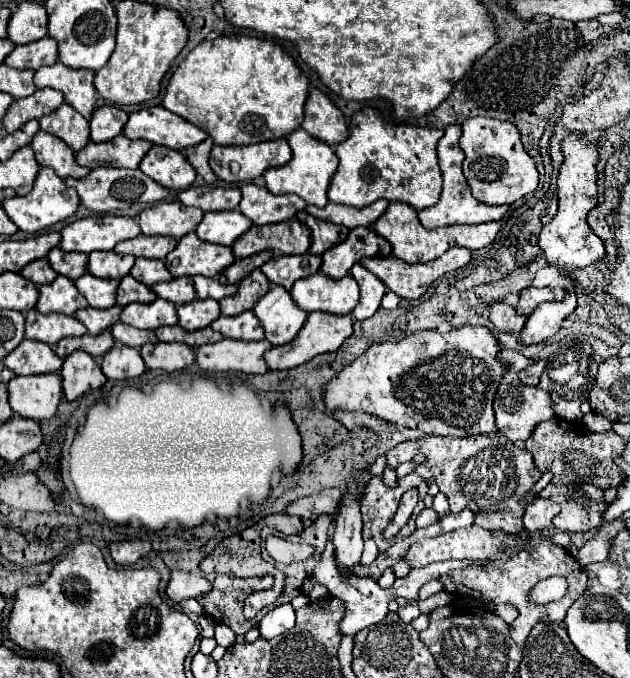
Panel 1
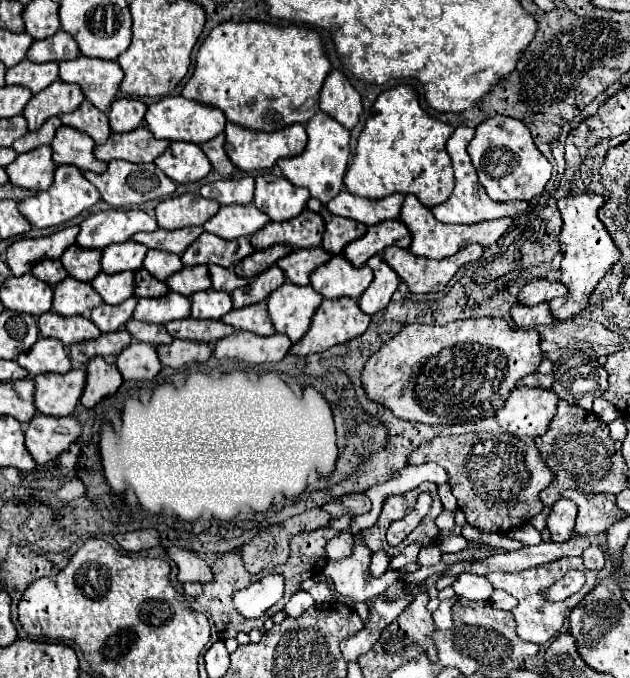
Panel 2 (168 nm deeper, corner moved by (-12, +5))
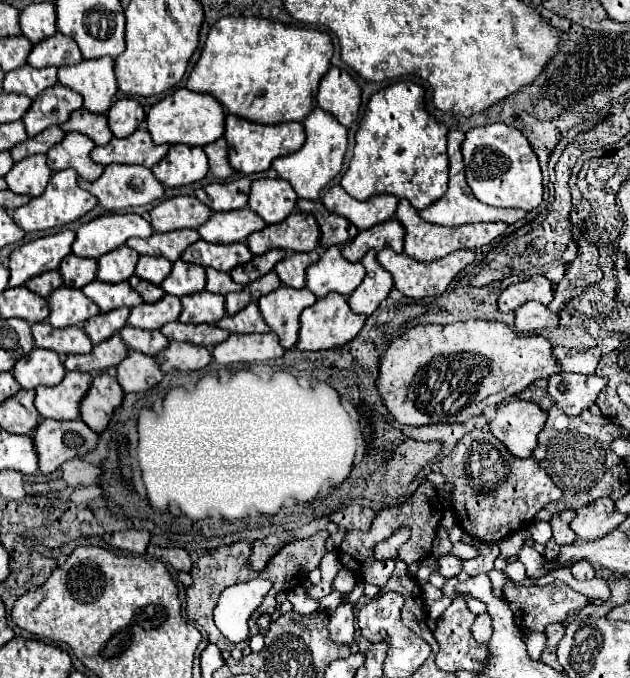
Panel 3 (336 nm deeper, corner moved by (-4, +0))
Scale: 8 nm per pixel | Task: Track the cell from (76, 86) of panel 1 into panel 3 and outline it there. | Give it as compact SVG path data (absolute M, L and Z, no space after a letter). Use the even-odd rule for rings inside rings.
M112 58L82 60L74 66L60 66L58 82L82 94L84 108L94 114L106 114L118 92Z

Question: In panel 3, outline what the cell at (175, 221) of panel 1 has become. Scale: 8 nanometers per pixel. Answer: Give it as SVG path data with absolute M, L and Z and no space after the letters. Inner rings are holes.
M176 196L156 204L150 212L156 232L172 232L180 228L198 228L212 216L212 210L198 198Z

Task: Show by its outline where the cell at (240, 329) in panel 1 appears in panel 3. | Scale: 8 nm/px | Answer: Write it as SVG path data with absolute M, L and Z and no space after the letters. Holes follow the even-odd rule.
M248 304L244 310L240 310L234 316L224 316L222 320L216 322L218 328L224 328L228 332L240 332L240 334L250 334L250 332L270 332L268 324L264 322L258 304Z

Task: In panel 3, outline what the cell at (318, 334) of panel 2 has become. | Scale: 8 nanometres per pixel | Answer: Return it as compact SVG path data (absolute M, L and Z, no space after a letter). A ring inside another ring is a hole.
M326 294L324 298L318 298L318 302L314 302L312 306L308 306L302 312L300 338L298 338L296 348L300 348L300 350L328 350L328 348L342 346L358 334L358 330L364 326L364 320L366 320L366 316L354 314L350 310L350 306L342 294Z

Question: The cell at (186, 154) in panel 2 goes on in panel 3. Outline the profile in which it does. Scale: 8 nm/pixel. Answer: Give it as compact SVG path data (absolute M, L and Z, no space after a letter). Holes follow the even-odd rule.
M174 144L170 146L168 154L152 168L152 172L164 186L184 186L206 176L208 158L200 146Z

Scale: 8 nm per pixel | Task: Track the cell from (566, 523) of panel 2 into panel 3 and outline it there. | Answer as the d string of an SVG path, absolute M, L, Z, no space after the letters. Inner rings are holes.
M566 510L566 512L560 512L552 518L552 538L550 542L546 544L546 558L550 562L556 560L556 554L560 554L560 546L566 546L566 544L572 544L576 540L576 534L572 532L570 528L570 520L576 516L574 510Z

